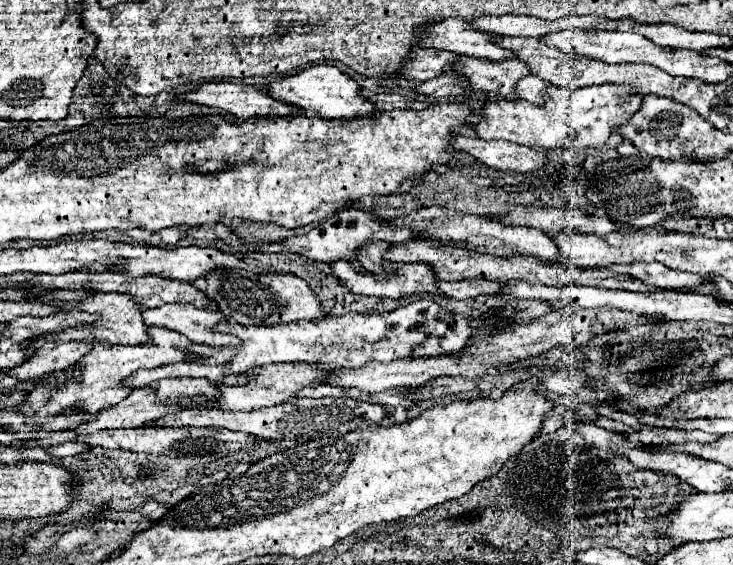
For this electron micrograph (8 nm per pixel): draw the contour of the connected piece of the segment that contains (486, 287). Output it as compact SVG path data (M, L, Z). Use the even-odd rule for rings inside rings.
M462 280L462 282L440 282L440 292L444 292L450 298L466 300L472 296L484 296L484 294L500 294L500 284L496 282L484 282L484 280Z

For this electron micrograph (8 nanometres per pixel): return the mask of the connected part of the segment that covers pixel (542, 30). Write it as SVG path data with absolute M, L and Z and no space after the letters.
M480 16L472 20L474 28L490 32L490 34L500 34L500 36L534 36L542 38L550 32L562 30L568 26L564 20L548 22L536 16Z

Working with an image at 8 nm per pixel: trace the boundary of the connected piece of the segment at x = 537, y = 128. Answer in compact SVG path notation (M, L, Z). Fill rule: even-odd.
M612 84L586 86L578 90L550 86L546 88L546 104L534 106L526 100L498 100L494 94L486 94L488 104L482 110L480 122L474 126L478 136L484 140L508 140L522 146L538 148L600 148L608 142L612 130L628 122L630 116L640 108L642 96L632 88L620 88ZM618 98L624 98L624 104L618 106Z

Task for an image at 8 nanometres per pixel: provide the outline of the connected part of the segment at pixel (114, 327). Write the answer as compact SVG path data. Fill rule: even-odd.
M116 292L110 294L94 294L86 302L68 302L60 304L62 310L84 310L84 312L98 312L100 320L98 326L108 328L116 334L116 338L110 338L112 344L146 344L152 342L152 336L148 334L148 326L144 324L140 304L132 300L132 296L120 296Z

